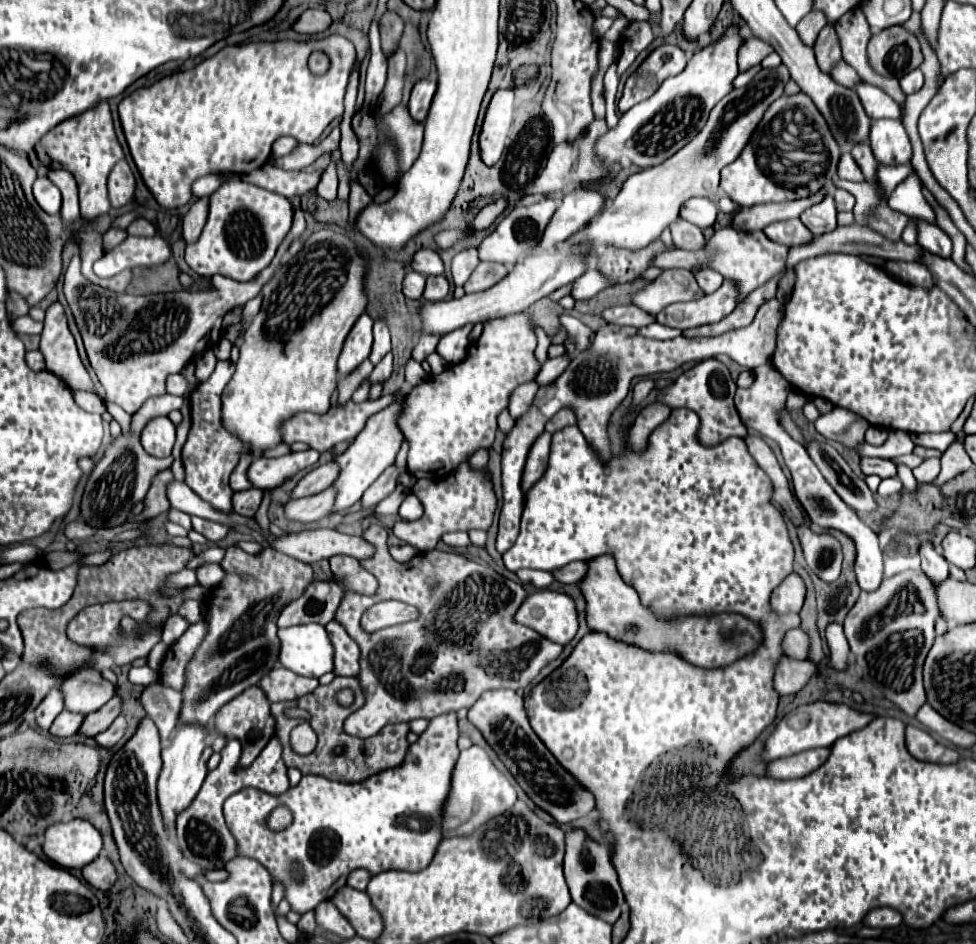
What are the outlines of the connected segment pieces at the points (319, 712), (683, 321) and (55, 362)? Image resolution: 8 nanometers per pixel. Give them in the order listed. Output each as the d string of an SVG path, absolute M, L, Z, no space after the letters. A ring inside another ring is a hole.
M336 677L332 683L328 685L318 685L318 689L314 689L314 693L308 693L306 697L300 697L296 701L280 701L280 703L270 703L270 711L272 717L276 719L276 737L278 741L282 741L282 761L286 767L296 767L302 771L302 775L320 775L332 781L344 781L344 783L354 783L354 781L362 781L366 777L372 777L384 769L396 767L404 761L406 757L406 749L408 749L408 723L398 723L398 725L386 725L382 727L380 733L376 733L370 739L354 739L352 735L346 735L342 729L344 719L354 713L360 705L364 703L364 693L358 685L356 677ZM340 689L352 689L354 691L354 703L350 707L344 707L336 701L336 693ZM286 707L302 707L310 713L310 727L316 731L318 735L318 745L310 755L296 755L290 747L290 731L300 725L300 719L290 719L284 715Z
M732 281L722 283L718 291L714 291L708 297L702 297L702 301L690 301L690 303L674 303L666 307L662 313L656 315L656 321L666 323L670 327L674 325L690 325L698 327L702 323L716 323L730 315L736 309L738 303L738 289L734 289Z
M54 301L46 309L44 331L40 335L38 351L44 355L46 371L58 375L74 391L96 393L96 387L94 387L86 367L80 361L74 337L68 329L68 323L66 323L64 309L58 301Z

